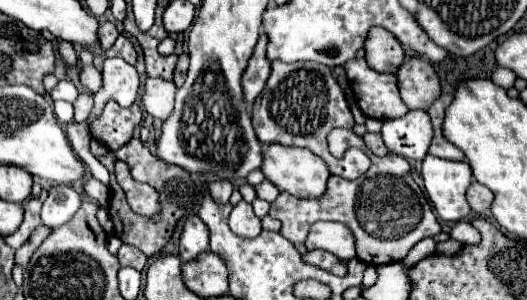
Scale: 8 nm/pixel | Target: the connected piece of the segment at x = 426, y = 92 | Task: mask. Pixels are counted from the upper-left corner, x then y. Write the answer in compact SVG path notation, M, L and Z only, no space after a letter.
M419 58L405 60L397 70L397 80L401 98L409 110L427 110L441 96L439 78L433 66Z

